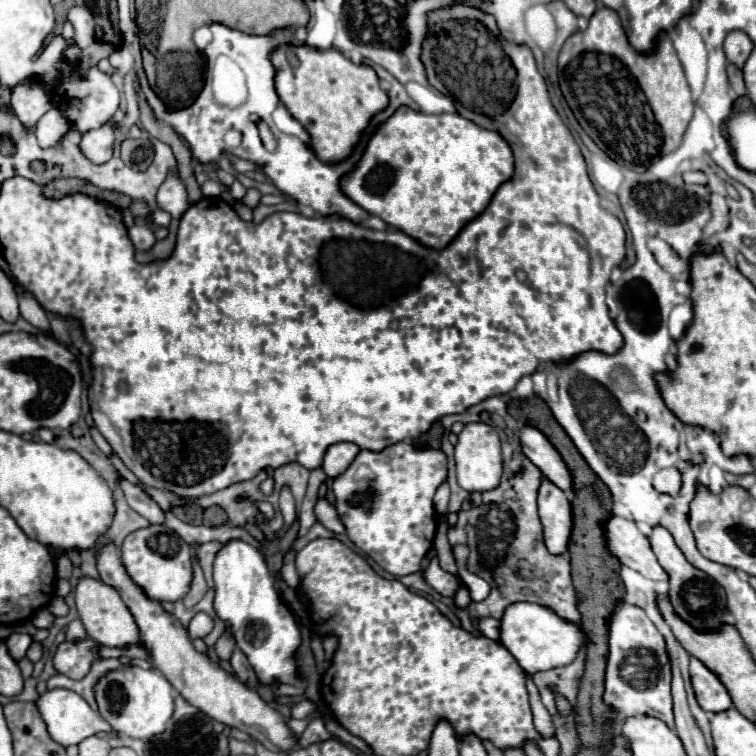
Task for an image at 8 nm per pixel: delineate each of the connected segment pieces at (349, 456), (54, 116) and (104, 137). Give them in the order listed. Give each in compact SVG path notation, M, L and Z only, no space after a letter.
M337 442L333 444L327 454L325 454L325 460L323 460L323 470L329 478L335 478L339 476L341 472L347 470L347 466L355 460L355 456L359 454L359 446L357 444L351 444L351 442Z
M51 108L49 112L45 112L37 124L35 124L35 134L39 138L39 144L43 148L49 148L51 144L57 144L61 140L61 136L69 130L69 120L63 116L63 112L59 108Z
M103 124L101 128L85 132L79 142L79 148L83 156L93 164L105 164L113 154L113 140L115 140L113 126Z

